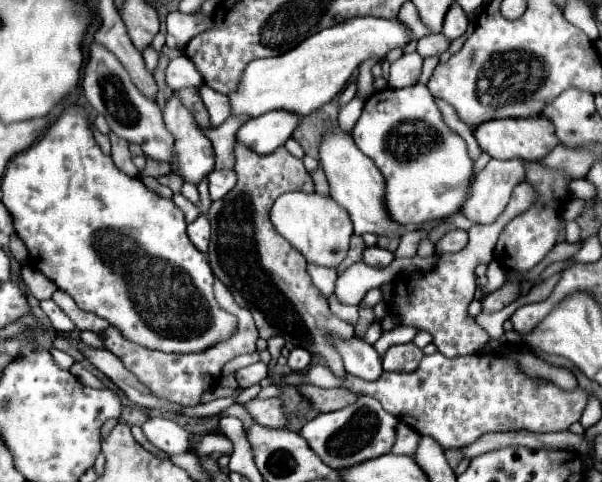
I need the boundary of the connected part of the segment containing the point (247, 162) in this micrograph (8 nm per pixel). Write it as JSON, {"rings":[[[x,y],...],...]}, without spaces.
{"rings":[[[237,143],[235,157],[237,185],[227,197],[215,201],[215,207],[207,213],[211,221],[209,265],[215,277],[231,291],[233,299],[251,311],[259,337],[281,335],[289,345],[319,355],[333,375],[345,377],[347,371],[335,349],[335,339],[351,339],[355,335],[353,325],[331,315],[327,297],[319,293],[307,275],[305,257],[269,221],[269,211],[279,195],[287,191],[313,191],[311,175],[303,167],[303,161],[293,157],[285,147],[275,149],[271,155],[257,155]]]}

